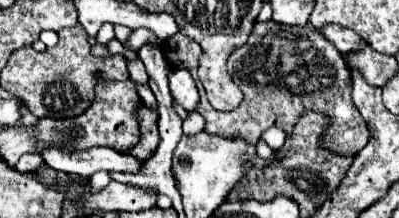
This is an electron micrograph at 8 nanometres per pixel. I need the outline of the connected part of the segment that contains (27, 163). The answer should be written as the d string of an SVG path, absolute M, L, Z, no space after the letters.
M26 153L26 155L22 155L22 159L16 163L16 167L20 169L20 171L26 171L26 173L32 173L32 171L36 171L38 167L42 167L44 165L44 159L40 157L40 155L36 155L36 153Z

